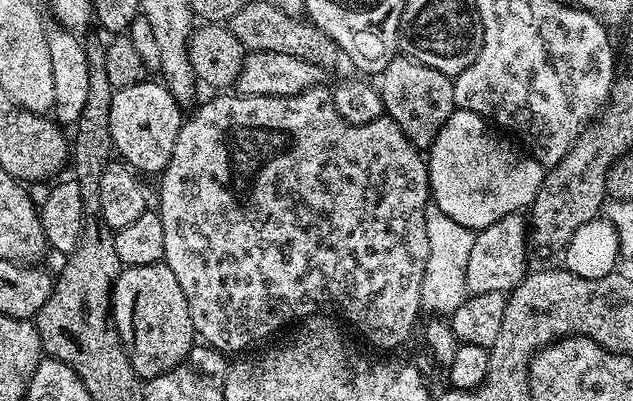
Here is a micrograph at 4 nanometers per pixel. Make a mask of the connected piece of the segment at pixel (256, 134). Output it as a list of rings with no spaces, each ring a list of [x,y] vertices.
[[[325,85],[313,86],[311,90],[305,90],[299,94],[293,94],[287,98],[261,98],[260,96],[238,96],[235,97],[234,106],[202,106],[194,115],[187,117],[183,121],[180,132],[176,136],[176,148],[172,148],[172,160],[168,160],[165,170],[160,175],[162,183],[158,186],[158,203],[156,209],[162,215],[164,224],[164,262],[172,270],[184,290],[184,296],[188,300],[188,309],[191,312],[192,324],[195,335],[205,345],[213,346],[215,350],[222,351],[223,355],[234,356],[239,352],[246,352],[253,342],[258,342],[261,338],[266,338],[269,334],[274,334],[285,322],[294,322],[297,318],[310,318],[313,314],[335,314],[338,318],[343,318],[350,326],[355,326],[368,341],[374,346],[379,346],[382,350],[394,350],[397,346],[402,346],[410,338],[410,333],[414,330],[414,325],[418,322],[418,314],[423,313],[422,297],[420,290],[424,284],[424,268],[428,264],[428,228],[426,227],[426,208],[431,201],[430,197],[430,172],[428,162],[420,153],[417,146],[413,146],[404,136],[401,128],[390,118],[380,117],[372,120],[363,126],[350,126],[340,116],[336,110],[333,93]]]

